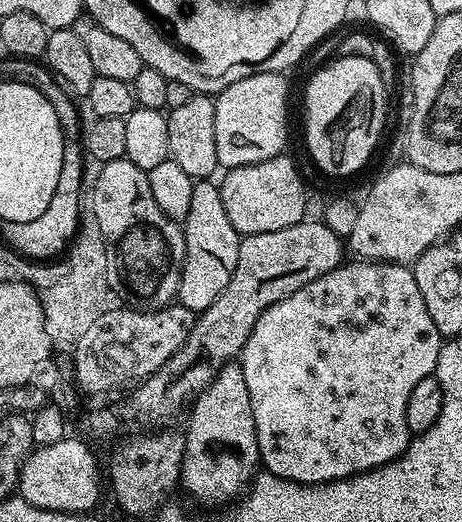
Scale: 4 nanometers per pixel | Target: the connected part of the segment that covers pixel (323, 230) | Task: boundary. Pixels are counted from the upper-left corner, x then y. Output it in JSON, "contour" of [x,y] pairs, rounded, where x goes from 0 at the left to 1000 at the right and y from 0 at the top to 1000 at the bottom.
{"contour":[[[658,420],[645,423],[634,435],[617,435],[608,443],[574,443],[556,450],[528,452],[517,464],[513,511],[504,511],[504,527],[496,534],[496,544],[487,548],[487,557],[478,557],[478,565],[470,565],[470,573],[461,573],[457,586],[424,605],[422,625],[413,628],[413,638],[405,644],[396,663],[329,722],[294,736],[273,755],[271,766],[284,774],[284,780],[305,776],[305,784],[314,784],[318,795],[331,795],[331,799],[318,799],[320,818],[359,816],[353,812],[368,799],[383,797],[387,784],[403,785],[422,762],[444,749],[444,741],[452,741],[457,722],[452,707],[448,715],[448,692],[457,703],[506,693],[524,678],[556,611],[565,611],[574,594],[591,588],[591,580],[634,565],[634,557],[652,557],[652,550],[660,550],[660,542],[677,542],[677,534],[745,506],[742,477],[747,485],[745,456],[712,443],[712,435],[690,420],[682,420],[682,423]]]}

